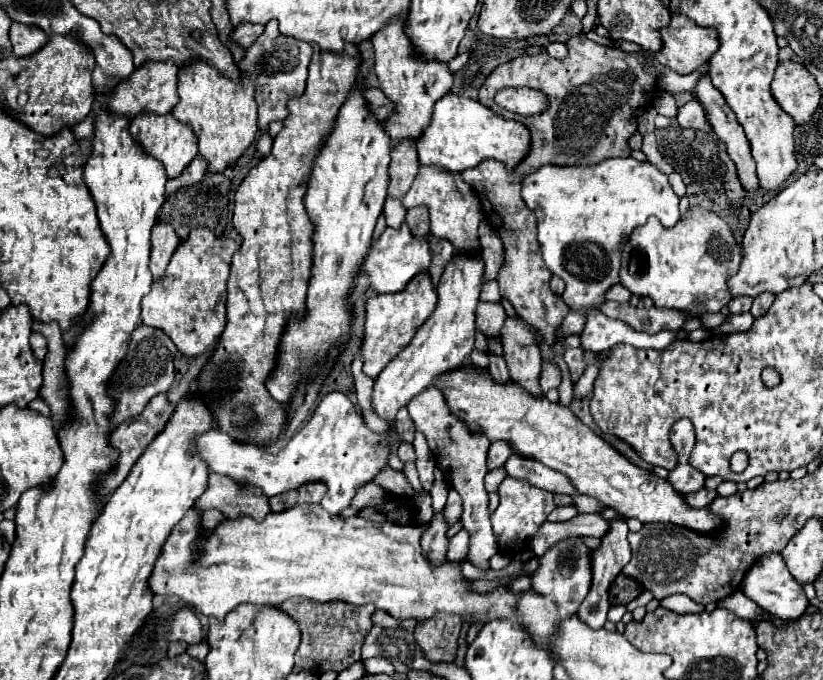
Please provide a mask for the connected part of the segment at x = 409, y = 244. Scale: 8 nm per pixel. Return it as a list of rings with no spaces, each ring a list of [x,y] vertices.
[[[402,224],[398,230],[394,228],[386,228],[386,232],[372,242],[370,252],[362,264],[362,274],[368,274],[372,280],[372,288],[378,294],[394,294],[394,292],[402,292],[408,282],[420,274],[420,272],[428,272],[430,264],[432,264],[432,254],[430,254],[430,242],[428,236],[416,238],[412,240],[412,232],[408,230],[406,224]]]

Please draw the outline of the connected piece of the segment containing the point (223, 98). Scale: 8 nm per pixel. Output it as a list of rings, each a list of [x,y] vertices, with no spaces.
[[[190,62],[186,70],[178,72],[178,94],[180,102],[172,110],[174,118],[190,124],[196,132],[198,150],[208,160],[208,172],[224,172],[256,138],[258,112],[254,102],[254,82],[242,74],[242,82],[236,84],[230,78],[222,78],[218,68],[208,62]]]

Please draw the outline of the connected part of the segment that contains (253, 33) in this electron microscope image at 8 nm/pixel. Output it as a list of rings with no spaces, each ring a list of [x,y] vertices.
[[[244,22],[244,26],[236,26],[234,34],[232,34],[232,40],[242,46],[242,48],[248,48],[260,34],[264,32],[264,26],[254,26],[250,22]]]

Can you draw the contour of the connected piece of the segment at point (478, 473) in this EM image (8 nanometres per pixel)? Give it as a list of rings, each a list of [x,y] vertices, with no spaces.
[[[430,384],[422,394],[410,400],[408,412],[416,424],[416,430],[422,430],[424,436],[428,438],[428,446],[436,456],[438,468],[442,470],[446,484],[462,496],[464,512],[460,522],[470,532],[470,550],[466,560],[480,570],[490,570],[490,558],[498,552],[498,544],[494,542],[494,532],[490,526],[488,492],[484,488],[484,476],[488,472],[486,456],[490,440],[480,432],[472,432],[466,426],[466,422],[462,422],[456,414],[450,412],[450,408],[444,402],[444,394],[436,384]]]

